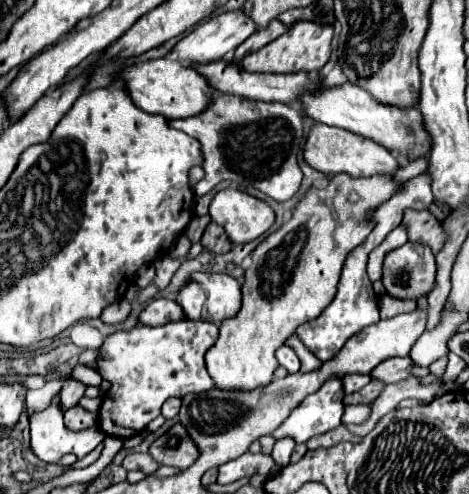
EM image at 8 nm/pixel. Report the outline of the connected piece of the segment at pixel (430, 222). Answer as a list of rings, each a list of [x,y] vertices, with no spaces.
[[[408,210],[408,214],[404,214],[404,224],[408,226],[408,240],[430,246],[434,254],[440,252],[448,240],[448,232],[444,230],[442,222],[436,220],[428,210]]]

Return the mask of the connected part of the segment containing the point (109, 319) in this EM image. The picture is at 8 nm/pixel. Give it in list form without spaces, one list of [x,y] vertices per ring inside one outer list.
[[[122,298],[120,302],[116,302],[116,304],[112,304],[112,306],[108,306],[104,312],[102,312],[102,320],[106,322],[106,324],[114,324],[114,322],[122,322],[126,316],[128,316],[128,312],[132,309],[131,304],[127,301],[126,298]]]

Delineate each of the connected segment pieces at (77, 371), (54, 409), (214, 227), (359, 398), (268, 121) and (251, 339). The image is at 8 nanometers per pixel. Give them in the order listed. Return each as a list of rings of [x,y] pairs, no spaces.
[[[78,364],[68,378],[82,382],[84,386],[100,386],[100,382],[102,382],[100,374],[96,374],[94,368],[88,368],[88,366],[82,366],[82,364]]]
[[[58,398],[52,400],[50,408],[30,416],[30,448],[34,456],[44,462],[56,462],[56,458],[62,458],[68,452],[84,458],[102,440],[104,434],[96,428],[82,432],[66,430],[63,412],[58,408]]]
[[[210,222],[208,228],[204,230],[204,234],[202,234],[202,246],[208,252],[212,252],[212,254],[226,254],[232,248],[230,240],[228,240],[228,236],[224,232],[224,228],[218,226],[218,224],[214,224],[214,222]]]
[[[372,380],[370,384],[366,384],[360,392],[354,392],[354,394],[348,394],[344,398],[344,404],[372,404],[380,392],[384,390],[384,382],[380,380]]]
[[[214,94],[208,110],[192,118],[168,120],[168,126],[186,132],[202,144],[204,178],[194,186],[196,196],[204,196],[220,182],[230,180],[244,188],[254,186],[270,198],[284,202],[296,194],[302,182],[296,156],[304,146],[304,118],[302,110],[288,108],[286,104],[248,100],[232,94]]]
[[[336,174],[330,178],[326,188],[312,186],[306,192],[306,196],[294,206],[292,218],[266,236],[252,252],[252,264],[244,272],[246,282],[242,284],[242,308],[234,318],[220,324],[220,338],[206,354],[206,368],[216,386],[224,390],[252,390],[272,382],[272,374],[278,368],[274,352],[300,324],[316,318],[332,302],[346,254],[362,244],[374,228],[370,212],[390,200],[400,188],[402,182],[396,182],[394,176],[374,174],[368,178],[352,178],[348,174]]]

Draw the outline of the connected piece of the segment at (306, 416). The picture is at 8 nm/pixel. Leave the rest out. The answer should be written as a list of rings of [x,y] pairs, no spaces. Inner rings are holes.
[[[328,378],[318,392],[304,398],[304,402],[298,404],[292,414],[272,432],[274,440],[292,438],[296,444],[302,444],[312,436],[338,428],[344,414],[342,398],[342,378]]]

